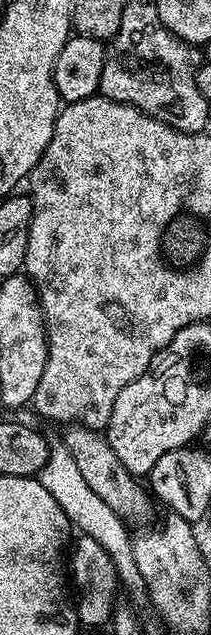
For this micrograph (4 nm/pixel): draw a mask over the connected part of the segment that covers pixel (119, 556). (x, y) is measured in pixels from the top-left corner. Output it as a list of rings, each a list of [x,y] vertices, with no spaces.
[[[63,442],[53,443],[49,447],[48,461],[38,473],[38,479],[42,486],[46,486],[46,491],[53,496],[54,502],[58,502],[58,506],[62,506],[69,525],[77,533],[94,538],[95,542],[98,542],[98,545],[106,550],[116,567],[117,577],[121,581],[135,581],[138,562],[134,562],[133,537],[130,532],[128,536],[129,525],[120,516],[114,514],[114,510],[110,510],[110,506],[106,506],[106,502],[102,502],[102,498],[98,498],[98,494],[94,494],[94,490],[90,490],[90,486],[86,486],[86,478],[82,478],[82,470],[78,470],[78,466],[74,466],[74,458],[70,458]]]

